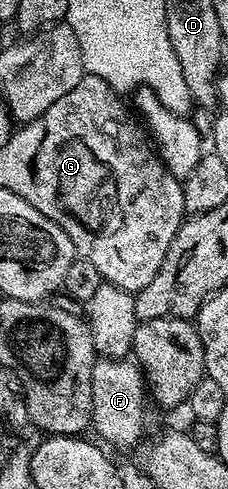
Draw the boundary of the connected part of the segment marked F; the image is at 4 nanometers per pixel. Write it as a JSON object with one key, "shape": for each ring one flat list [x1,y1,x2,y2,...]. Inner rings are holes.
{"shape":[[97,359,94,363,92,370,92,406,93,406,93,416,91,418,91,427,94,432,98,432,99,439,104,438,108,443,118,447,118,448,128,448,134,445,142,436,144,430,144,396,146,397,146,380,143,376,141,369,129,359]]}

